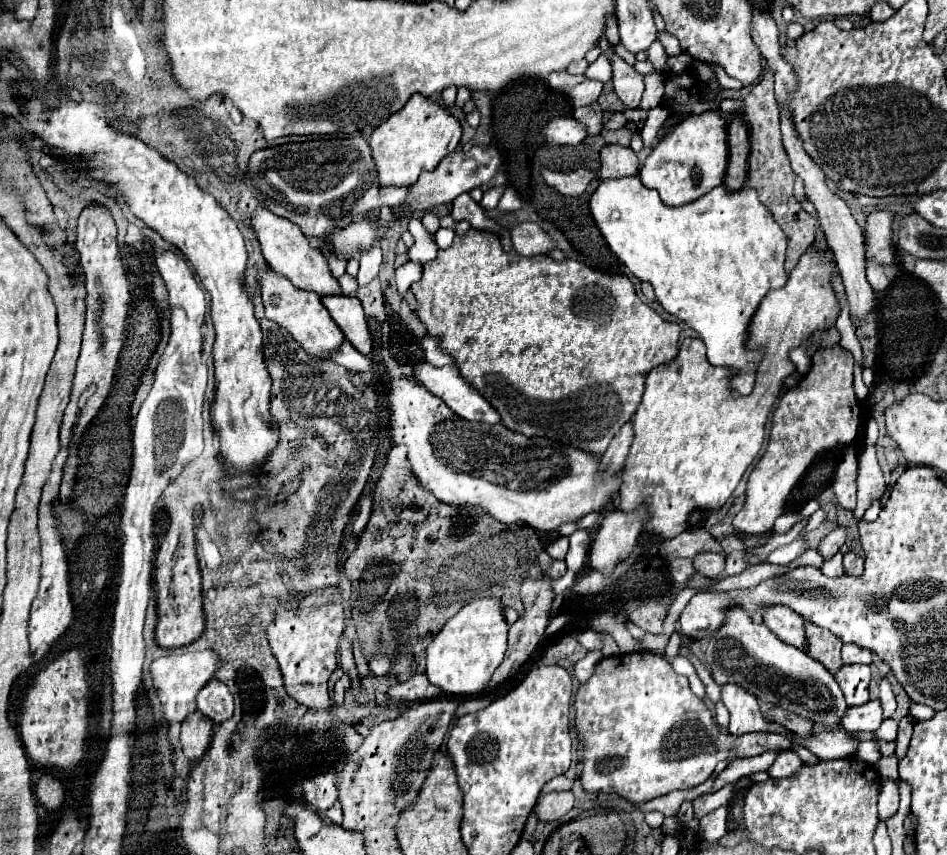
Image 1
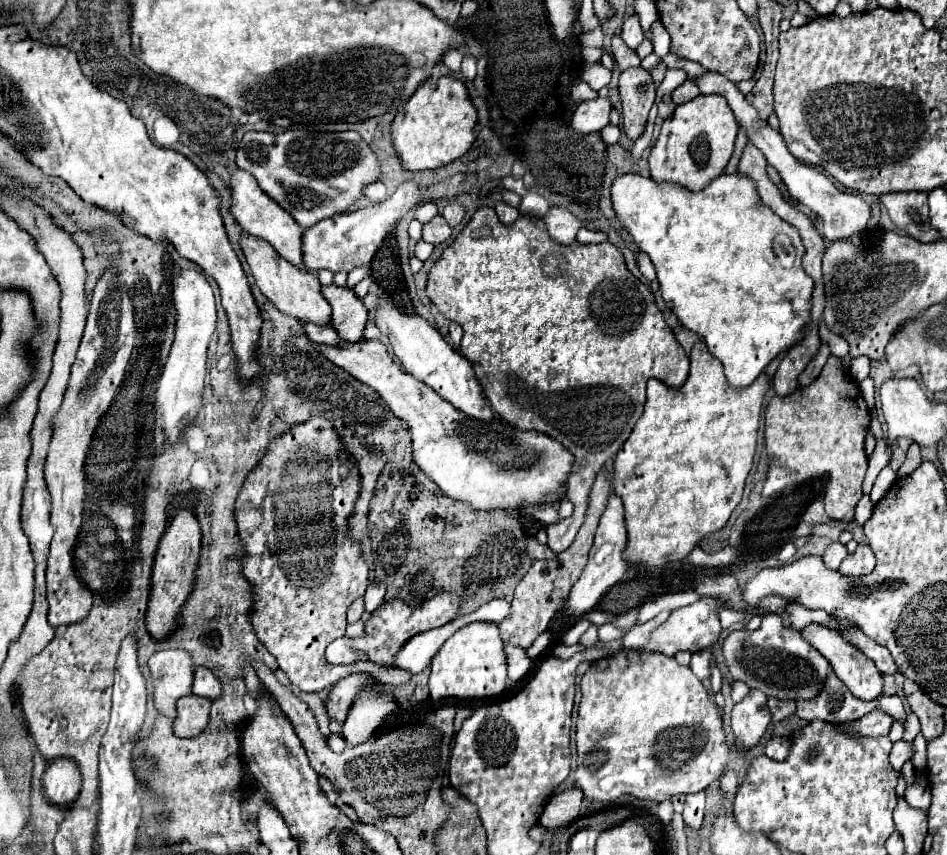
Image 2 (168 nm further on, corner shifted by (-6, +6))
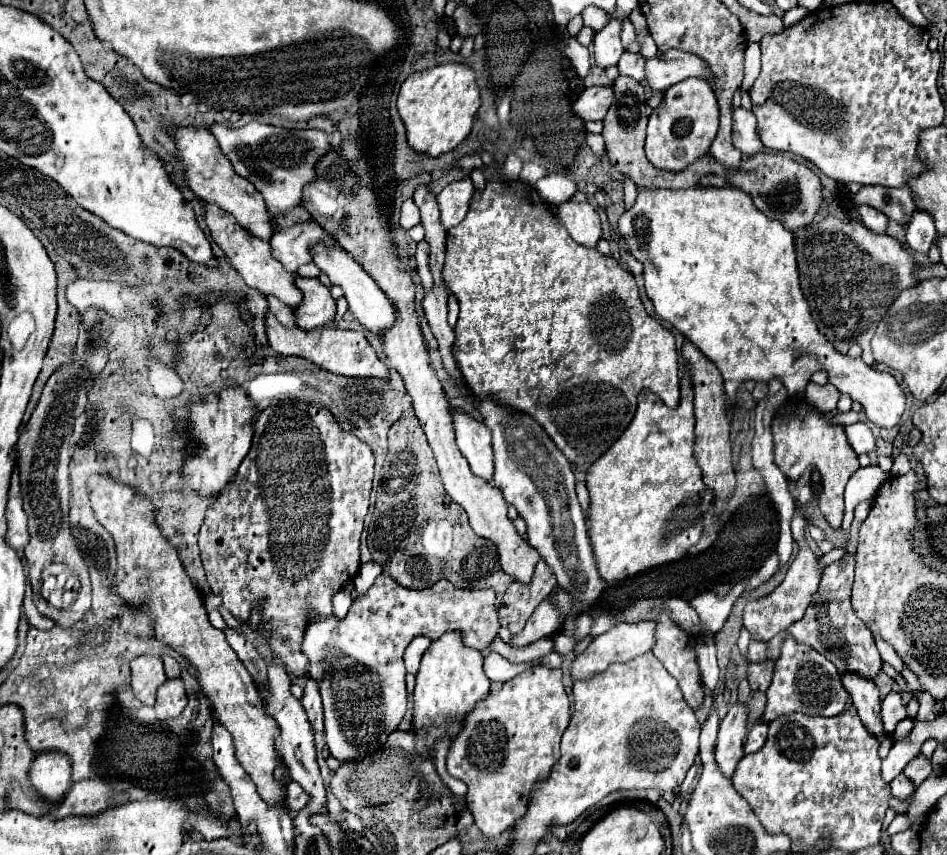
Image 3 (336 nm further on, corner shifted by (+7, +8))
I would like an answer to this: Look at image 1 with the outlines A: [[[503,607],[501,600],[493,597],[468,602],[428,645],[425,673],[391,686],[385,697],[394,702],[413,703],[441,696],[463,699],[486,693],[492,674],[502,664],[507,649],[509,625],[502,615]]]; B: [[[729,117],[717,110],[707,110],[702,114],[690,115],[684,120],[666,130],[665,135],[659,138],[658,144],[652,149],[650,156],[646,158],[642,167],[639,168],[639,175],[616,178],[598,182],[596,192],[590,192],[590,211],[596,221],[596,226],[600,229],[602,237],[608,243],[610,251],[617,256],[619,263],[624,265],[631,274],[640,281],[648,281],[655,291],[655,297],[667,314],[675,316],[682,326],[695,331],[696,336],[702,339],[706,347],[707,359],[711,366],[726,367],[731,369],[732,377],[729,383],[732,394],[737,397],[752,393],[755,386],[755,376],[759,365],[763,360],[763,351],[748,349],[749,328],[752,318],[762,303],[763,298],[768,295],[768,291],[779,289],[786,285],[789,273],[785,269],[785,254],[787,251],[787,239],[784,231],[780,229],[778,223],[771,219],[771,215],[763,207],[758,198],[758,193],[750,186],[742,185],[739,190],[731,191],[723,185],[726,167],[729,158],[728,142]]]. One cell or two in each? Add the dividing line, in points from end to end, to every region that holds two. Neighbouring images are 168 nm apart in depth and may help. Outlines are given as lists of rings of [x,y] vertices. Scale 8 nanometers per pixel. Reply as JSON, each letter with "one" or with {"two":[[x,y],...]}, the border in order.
{"A":{"two":[[425,672],[426,678],[442,695]]},"B":{"two":[[639,175],[647,187],[653,188],[658,197],[671,206],[692,202],[722,185]]}}

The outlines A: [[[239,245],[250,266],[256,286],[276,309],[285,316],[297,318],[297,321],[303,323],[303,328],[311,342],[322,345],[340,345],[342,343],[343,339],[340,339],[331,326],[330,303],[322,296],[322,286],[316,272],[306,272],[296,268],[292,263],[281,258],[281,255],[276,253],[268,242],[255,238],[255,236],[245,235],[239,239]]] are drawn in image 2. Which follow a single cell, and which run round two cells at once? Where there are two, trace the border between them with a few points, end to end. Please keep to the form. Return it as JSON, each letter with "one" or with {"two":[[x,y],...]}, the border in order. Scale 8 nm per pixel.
{"A":{"two":[[303,323],[310,322],[317,325],[330,325]]}}

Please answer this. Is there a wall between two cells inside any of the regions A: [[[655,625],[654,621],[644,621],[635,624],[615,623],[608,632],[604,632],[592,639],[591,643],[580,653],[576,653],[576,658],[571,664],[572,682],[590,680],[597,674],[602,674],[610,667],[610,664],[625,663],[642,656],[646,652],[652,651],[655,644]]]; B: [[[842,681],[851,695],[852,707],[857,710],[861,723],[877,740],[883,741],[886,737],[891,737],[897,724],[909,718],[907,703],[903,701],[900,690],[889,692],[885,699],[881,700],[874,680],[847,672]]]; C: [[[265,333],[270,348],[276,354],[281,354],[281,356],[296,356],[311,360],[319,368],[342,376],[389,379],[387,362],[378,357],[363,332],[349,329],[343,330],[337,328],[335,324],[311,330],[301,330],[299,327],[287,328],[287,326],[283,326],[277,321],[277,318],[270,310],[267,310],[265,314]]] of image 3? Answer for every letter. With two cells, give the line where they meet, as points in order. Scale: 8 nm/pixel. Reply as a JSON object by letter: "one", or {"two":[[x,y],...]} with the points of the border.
{"A":"one","B":{"two":[[882,700],[879,704],[879,715],[882,726],[890,735]]},"C":"one"}

